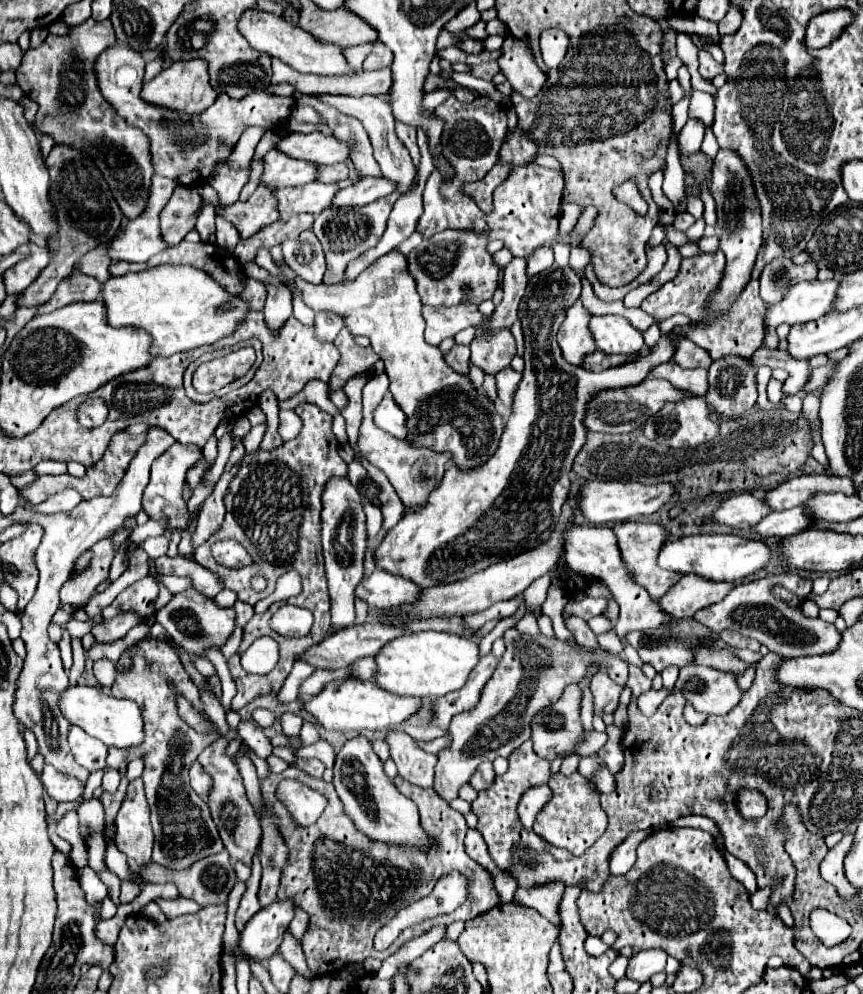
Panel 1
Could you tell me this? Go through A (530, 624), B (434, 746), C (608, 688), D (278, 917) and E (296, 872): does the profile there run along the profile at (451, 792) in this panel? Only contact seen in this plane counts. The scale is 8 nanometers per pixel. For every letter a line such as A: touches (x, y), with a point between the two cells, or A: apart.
A: touches (526, 633)
B: touches (447, 746)
C: touches (611, 678)
D: apart
E: touches (439, 796)

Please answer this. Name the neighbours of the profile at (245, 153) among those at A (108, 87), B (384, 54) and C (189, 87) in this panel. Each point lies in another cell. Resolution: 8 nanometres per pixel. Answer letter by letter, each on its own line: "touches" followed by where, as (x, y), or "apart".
A: touches (241, 134)
B: apart
C: apart

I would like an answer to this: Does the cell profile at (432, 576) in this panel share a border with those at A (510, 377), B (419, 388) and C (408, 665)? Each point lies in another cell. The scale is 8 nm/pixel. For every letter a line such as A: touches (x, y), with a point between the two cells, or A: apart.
A: touches (516, 389)
B: touches (486, 459)
C: apart

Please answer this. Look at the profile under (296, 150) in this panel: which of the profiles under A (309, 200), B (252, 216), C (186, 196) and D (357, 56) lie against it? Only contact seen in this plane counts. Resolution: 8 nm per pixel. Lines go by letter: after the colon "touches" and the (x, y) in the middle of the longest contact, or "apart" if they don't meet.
A: apart
B: apart
C: apart
D: apart

